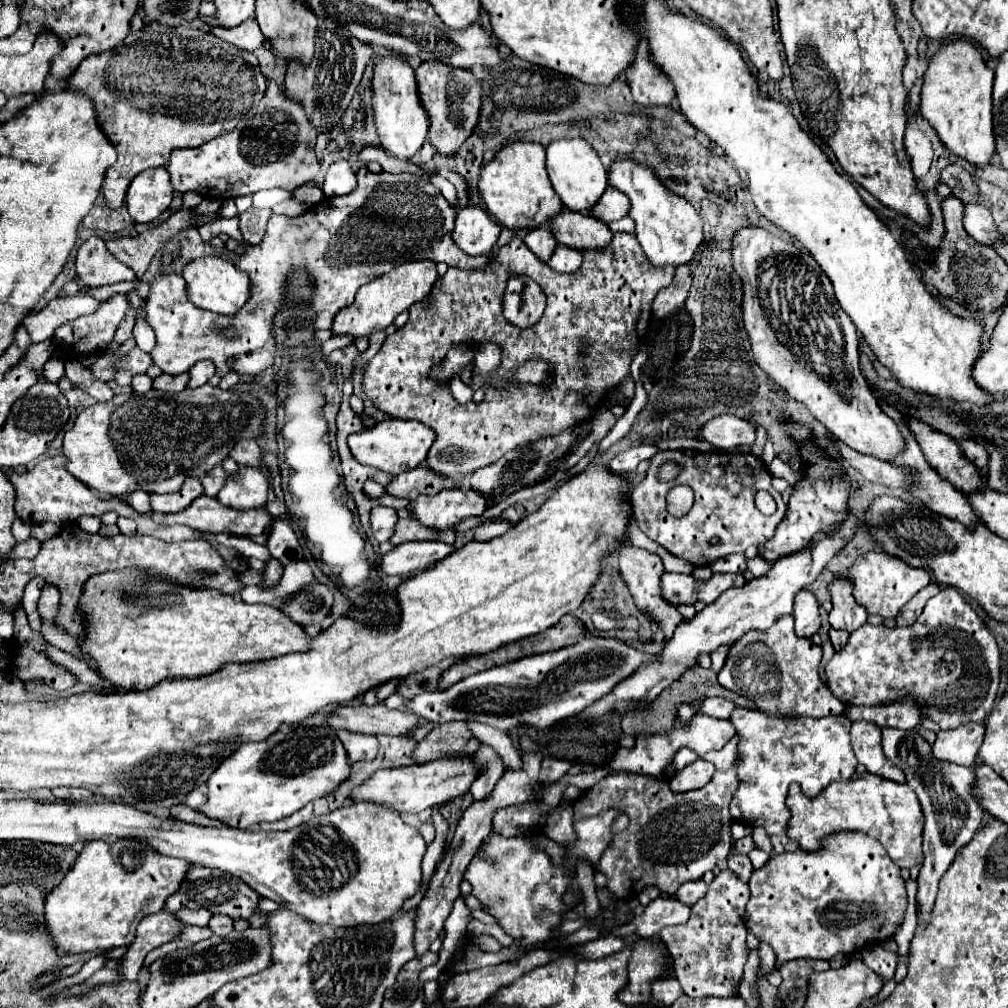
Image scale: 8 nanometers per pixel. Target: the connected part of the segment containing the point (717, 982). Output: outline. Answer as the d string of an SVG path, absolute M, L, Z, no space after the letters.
M723 870L709 884L707 894L691 908L691 918L685 924L661 930L659 938L675 958L675 974L687 996L733 996L733 986L743 976L743 966L747 962L747 928L743 924L747 902L749 884L735 872Z

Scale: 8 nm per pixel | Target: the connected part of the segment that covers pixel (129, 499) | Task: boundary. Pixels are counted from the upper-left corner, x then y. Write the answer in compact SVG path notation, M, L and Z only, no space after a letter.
M131 492L131 494L123 494L121 496L127 504L131 504L137 512L151 512L151 496L147 492Z

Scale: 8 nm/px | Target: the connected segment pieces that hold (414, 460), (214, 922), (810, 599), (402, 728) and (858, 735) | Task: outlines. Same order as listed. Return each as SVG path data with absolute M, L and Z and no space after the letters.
M401 418L377 422L373 428L361 430L359 434L349 436L351 454L361 464L395 474L395 476L423 464L427 460L427 454L429 454L433 442L435 442L435 432L429 426L425 426L419 420L401 420Z
M215 914L209 922L209 928L217 934L217 936L227 936L233 930L233 918L227 914Z
M801 590L795 596L793 618L795 618L795 634L799 634L799 638L811 638L813 634L819 632L821 626L819 604L809 590Z
M347 704L337 706L329 718L327 724L335 730L347 728L351 732L365 732L365 734L391 734L399 736L407 730L417 728L423 722L413 712L407 710L389 710L385 704L365 706L365 704Z
M853 722L851 746L855 750L857 760L865 764L865 768L871 774L877 774L881 778L887 778L899 784L905 782L903 770L899 770L891 760L887 760L881 750L881 728L879 726L869 724L869 722Z

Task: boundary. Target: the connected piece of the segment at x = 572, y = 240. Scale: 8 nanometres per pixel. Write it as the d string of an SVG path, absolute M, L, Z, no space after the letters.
M563 210L551 220L551 232L559 244L575 250L605 250L609 246L613 232L607 224L591 218L591 214L579 214Z

